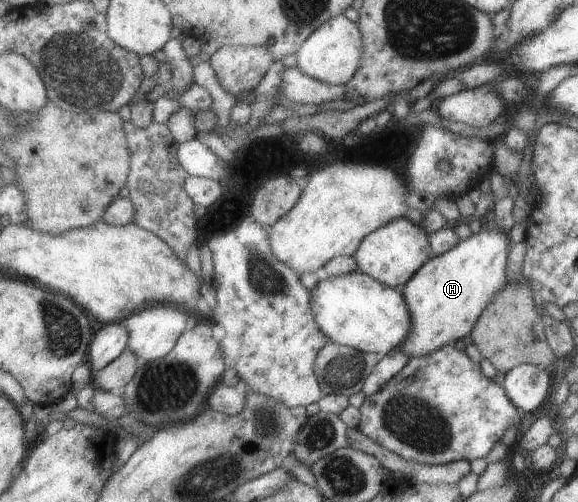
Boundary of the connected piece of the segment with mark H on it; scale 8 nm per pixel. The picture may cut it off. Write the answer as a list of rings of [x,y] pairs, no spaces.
[[[489,216],[485,230],[482,226],[479,233],[460,241],[453,249],[441,255],[432,256],[424,263],[414,276],[400,289],[407,313],[410,315],[409,335],[399,342],[386,354],[403,353],[407,358],[419,358],[441,349],[444,345],[453,345],[458,339],[469,336],[482,314],[482,311],[493,301],[493,298],[505,289],[507,278],[505,275],[507,259],[507,233],[497,229]]]

